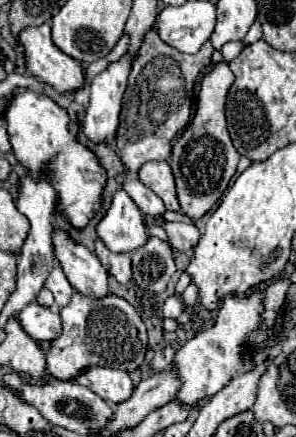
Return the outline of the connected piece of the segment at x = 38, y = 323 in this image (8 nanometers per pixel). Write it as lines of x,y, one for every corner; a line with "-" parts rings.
37,301
29,303
21,313
19,321
23,329
39,343
53,341
61,335
61,317
57,311
39,305

